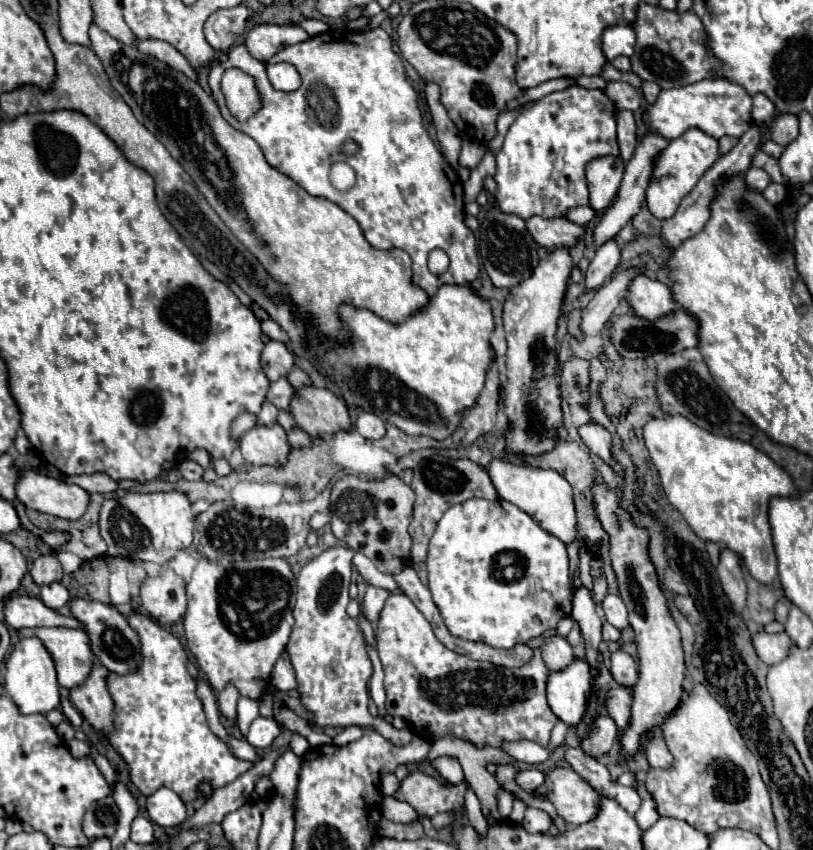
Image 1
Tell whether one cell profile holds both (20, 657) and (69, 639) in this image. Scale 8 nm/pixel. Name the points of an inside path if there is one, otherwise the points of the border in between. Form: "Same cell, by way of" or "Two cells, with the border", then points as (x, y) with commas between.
Two cells, with the border (17, 638), (23, 639), (36, 636), (43, 641), (55, 663), (57, 680), (61, 687)

